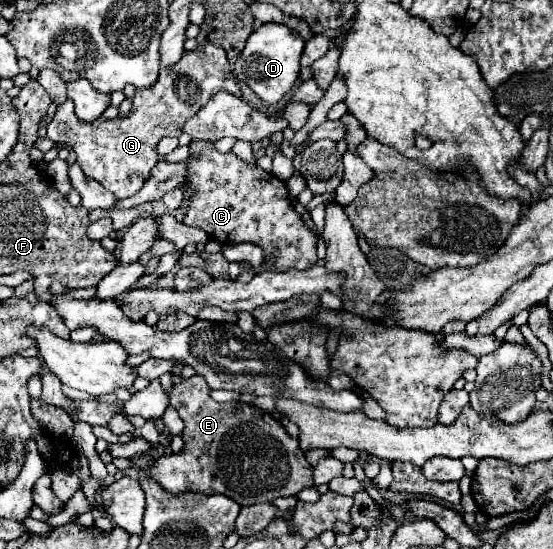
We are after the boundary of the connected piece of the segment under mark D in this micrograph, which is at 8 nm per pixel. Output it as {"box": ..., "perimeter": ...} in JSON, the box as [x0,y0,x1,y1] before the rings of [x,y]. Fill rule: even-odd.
{"box":[234,23,304,105],"perimeter":[[[264,23],[248,37],[244,51],[238,55],[234,65],[236,77],[242,79],[264,103],[276,105],[292,89],[292,85],[300,75],[302,49],[304,39],[298,33],[288,29],[286,25]]]}

